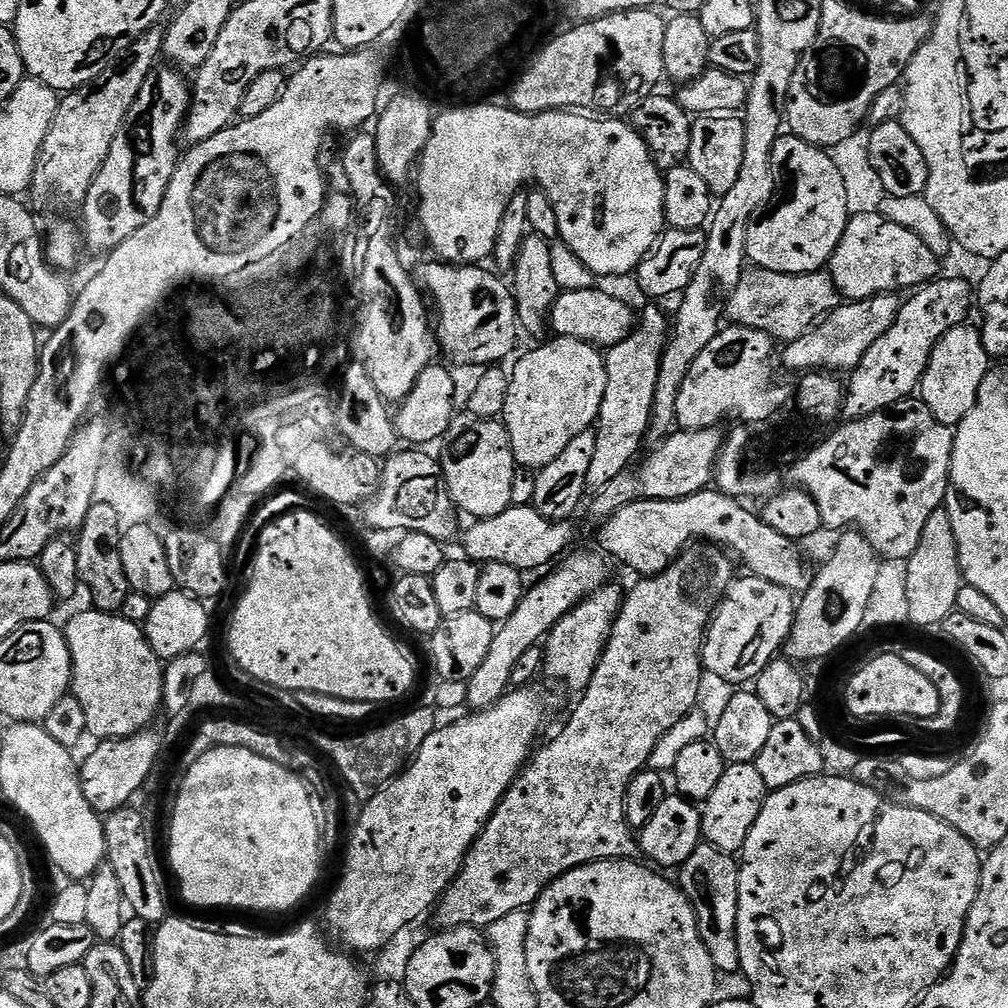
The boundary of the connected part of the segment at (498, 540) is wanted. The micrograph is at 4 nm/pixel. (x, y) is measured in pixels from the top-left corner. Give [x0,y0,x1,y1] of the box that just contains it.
[462,506,576,574]

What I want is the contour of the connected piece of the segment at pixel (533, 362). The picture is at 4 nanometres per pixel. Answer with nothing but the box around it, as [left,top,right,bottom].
[502,336,606,470]

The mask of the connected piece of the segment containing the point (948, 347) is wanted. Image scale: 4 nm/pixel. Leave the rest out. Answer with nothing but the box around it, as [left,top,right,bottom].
[919,323,990,426]

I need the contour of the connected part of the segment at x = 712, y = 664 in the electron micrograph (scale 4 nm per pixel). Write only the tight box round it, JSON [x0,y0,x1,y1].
[702,574,797,686]

